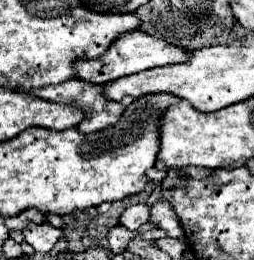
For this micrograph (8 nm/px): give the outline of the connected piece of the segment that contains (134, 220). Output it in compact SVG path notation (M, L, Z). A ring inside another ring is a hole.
M144 203L138 205L130 205L118 219L118 225L124 225L130 231L138 231L140 225L144 225L144 221L150 219L150 209Z

